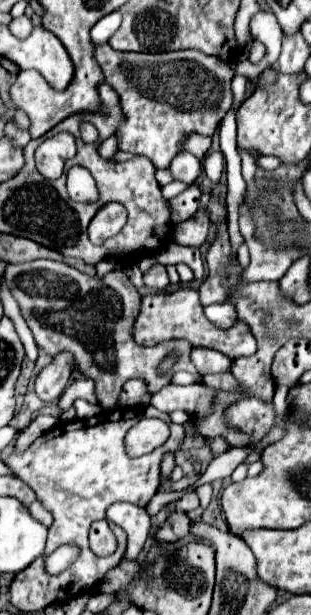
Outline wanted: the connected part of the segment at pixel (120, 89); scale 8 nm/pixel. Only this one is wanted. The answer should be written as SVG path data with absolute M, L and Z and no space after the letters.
M95 44L93 52L99 68L103 70L105 82L111 84L111 88L121 98L121 110L123 120L115 130L119 148L131 154L143 154L147 156L159 170L169 168L171 160L177 156L179 146L183 138L189 132L199 132L205 136L213 136L217 130L221 118L231 108L233 94L231 94L231 80L235 62L223 62L215 56L205 56L197 50L179 50L179 52L159 52L159 54L147 54L147 52L115 52L109 44Z

